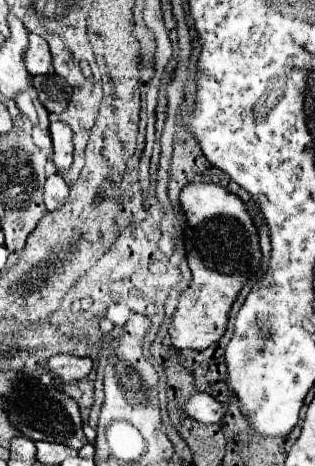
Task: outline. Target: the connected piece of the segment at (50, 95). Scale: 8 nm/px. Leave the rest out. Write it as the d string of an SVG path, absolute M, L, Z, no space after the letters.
M59 75L33 77L33 87L39 93L39 101L49 113L61 113L67 109L71 99L71 85Z

